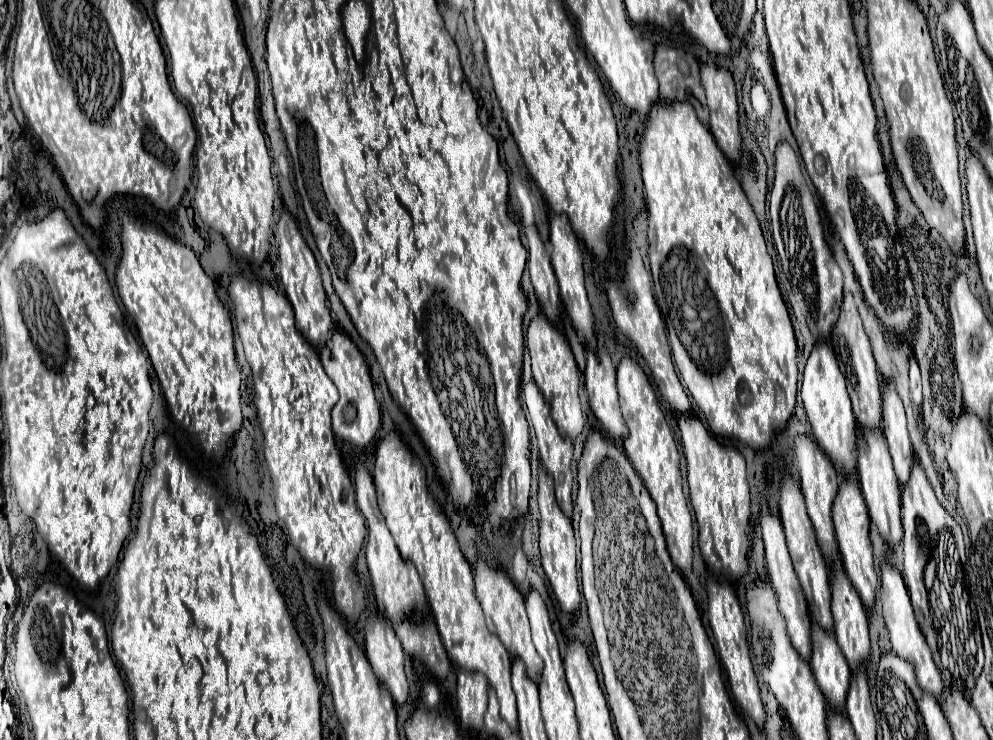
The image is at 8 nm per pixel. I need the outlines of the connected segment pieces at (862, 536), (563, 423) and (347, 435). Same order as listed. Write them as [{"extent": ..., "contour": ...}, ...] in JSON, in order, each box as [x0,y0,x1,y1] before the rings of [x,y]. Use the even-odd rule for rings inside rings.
[{"extent":[832,482,878,608],"contour":[[[842,482],[840,484],[840,490],[838,490],[834,506],[832,506],[832,520],[834,520],[834,528],[836,528],[836,540],[838,540],[840,556],[844,562],[844,570],[846,570],[852,586],[858,590],[864,606],[872,608],[874,598],[876,598],[878,578],[876,578],[874,564],[872,564],[872,546],[868,540],[870,516],[868,516],[868,508],[864,504],[864,496],[862,496],[858,482]]]},{"extent":[526,318,584,440],"contour":[[[534,318],[526,330],[526,348],[532,356],[534,380],[536,380],[538,388],[542,390],[546,402],[552,408],[552,418],[554,418],[558,430],[564,436],[574,440],[584,428],[584,416],[582,416],[580,400],[578,400],[580,370],[576,366],[568,340],[556,330],[556,326],[548,318]]]},{"extent":[322,330,380,446],"contour":[[[336,330],[332,334],[332,346],[328,348],[328,358],[324,358],[322,362],[326,374],[330,376],[330,380],[336,384],[338,392],[340,392],[340,400],[338,404],[332,408],[332,430],[338,438],[350,442],[350,444],[356,444],[356,446],[368,446],[378,428],[380,428],[380,406],[376,402],[376,396],[374,396],[374,386],[372,386],[372,378],[370,378],[370,372],[368,372],[368,366],[366,366],[366,360],[364,356],[360,354],[360,350],[356,348],[356,344],[350,340],[350,336],[342,330]],[[352,404],[356,406],[356,420],[354,422],[346,422],[344,420],[344,408]]]}]

